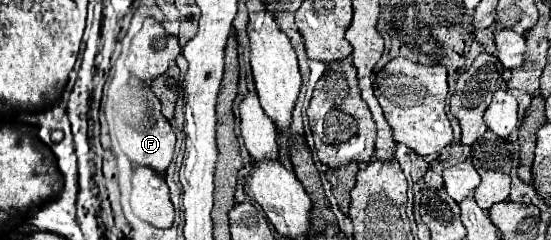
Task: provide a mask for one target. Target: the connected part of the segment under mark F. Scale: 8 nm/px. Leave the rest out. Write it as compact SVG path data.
M134 75L126 83L118 83L116 79L110 83L110 91L106 93L106 109L112 117L112 123L118 125L118 143L128 159L136 165L146 165L164 173L172 161L174 153L174 131L170 123L164 119L160 111L160 101L152 93L148 81L140 81Z

